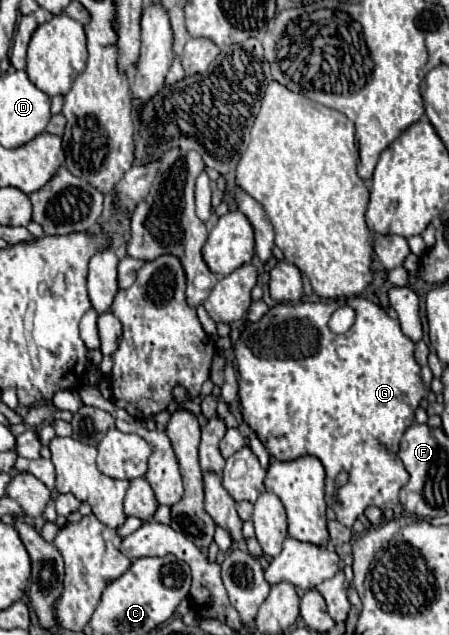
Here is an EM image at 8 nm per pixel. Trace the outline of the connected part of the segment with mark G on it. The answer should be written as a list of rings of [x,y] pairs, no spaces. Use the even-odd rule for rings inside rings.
[[[355,296],[347,298],[347,306],[357,312],[355,324],[347,334],[333,334],[329,330],[329,318],[337,306],[339,302],[299,302],[295,306],[275,304],[261,320],[249,322],[241,330],[233,352],[239,372],[243,420],[275,460],[291,462],[307,454],[319,458],[327,472],[325,502],[335,510],[337,520],[351,528],[371,502],[381,510],[395,508],[399,504],[399,492],[409,480],[409,472],[397,456],[399,440],[415,422],[415,410],[427,392],[421,380],[421,368],[413,356],[415,342],[401,332],[397,320],[389,318],[387,312],[371,300]],[[339,470],[349,474],[343,486],[335,484]]]

